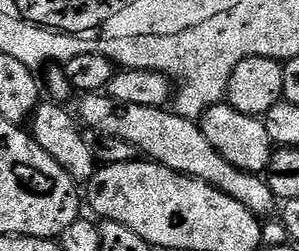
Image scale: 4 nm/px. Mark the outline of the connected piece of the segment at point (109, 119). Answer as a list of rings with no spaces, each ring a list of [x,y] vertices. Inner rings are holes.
[[[106,93],[80,95],[78,101],[80,104],[74,107],[74,111],[85,128],[118,137],[151,162],[161,163],[166,169],[210,184],[214,189],[226,193],[226,197],[234,197],[238,205],[246,205],[253,216],[268,215],[272,210],[273,214],[277,210],[278,200],[270,189],[267,178],[230,165],[230,161],[226,161],[226,157],[222,157],[222,153],[218,153],[218,149],[214,149],[214,145],[206,141],[206,133],[202,133],[197,120],[182,117],[176,110],[168,107],[130,105],[126,101],[114,101]]]

